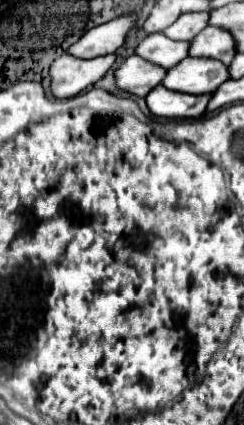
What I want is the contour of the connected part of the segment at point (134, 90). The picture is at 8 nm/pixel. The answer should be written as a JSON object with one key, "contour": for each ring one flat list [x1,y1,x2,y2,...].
{"contour":[[139,55,127,57,115,69,115,85,121,91,127,91,137,97,145,97,153,87,161,83,165,77,165,69,157,67,149,61,143,61]]}

